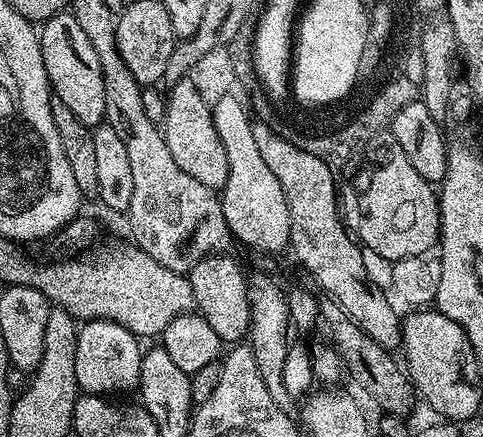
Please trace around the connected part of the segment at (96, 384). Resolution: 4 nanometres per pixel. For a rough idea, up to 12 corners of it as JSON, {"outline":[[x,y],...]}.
{"outline":[[110,320],[80,325],[82,393],[116,397],[141,383],[143,344]]}

